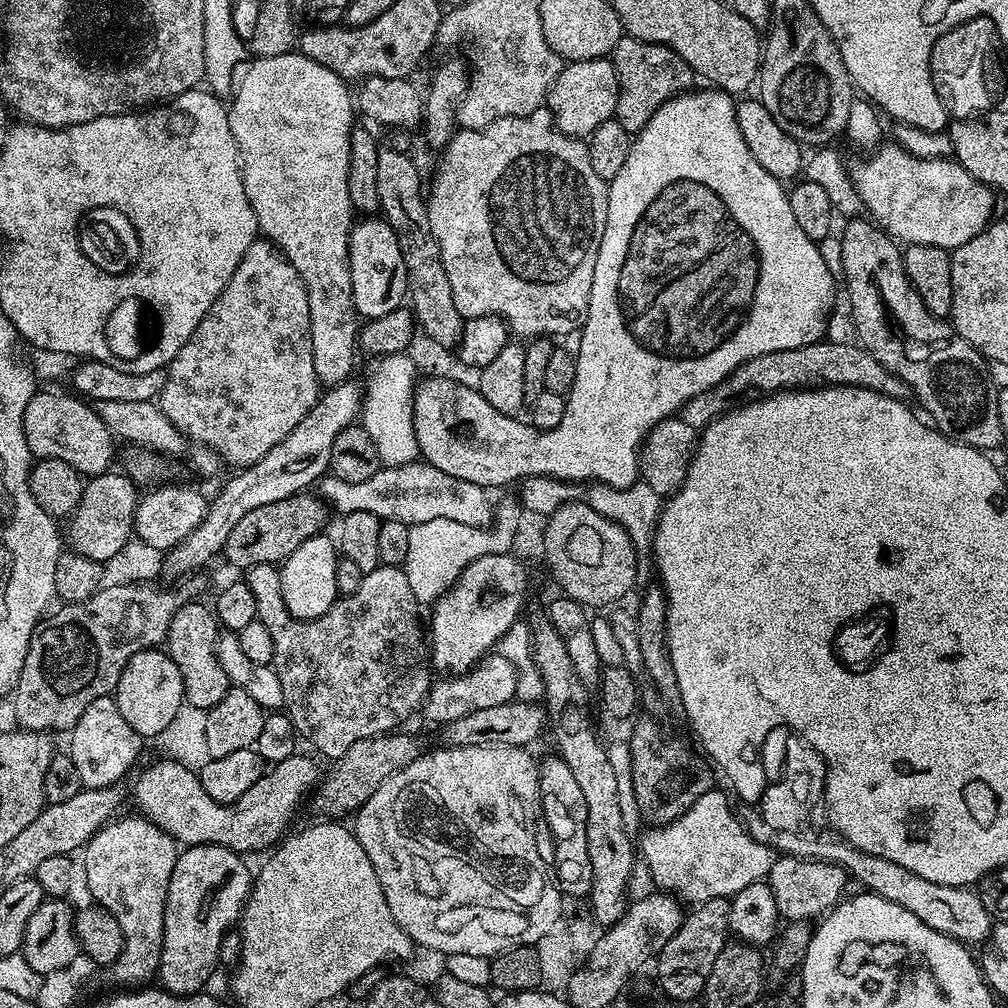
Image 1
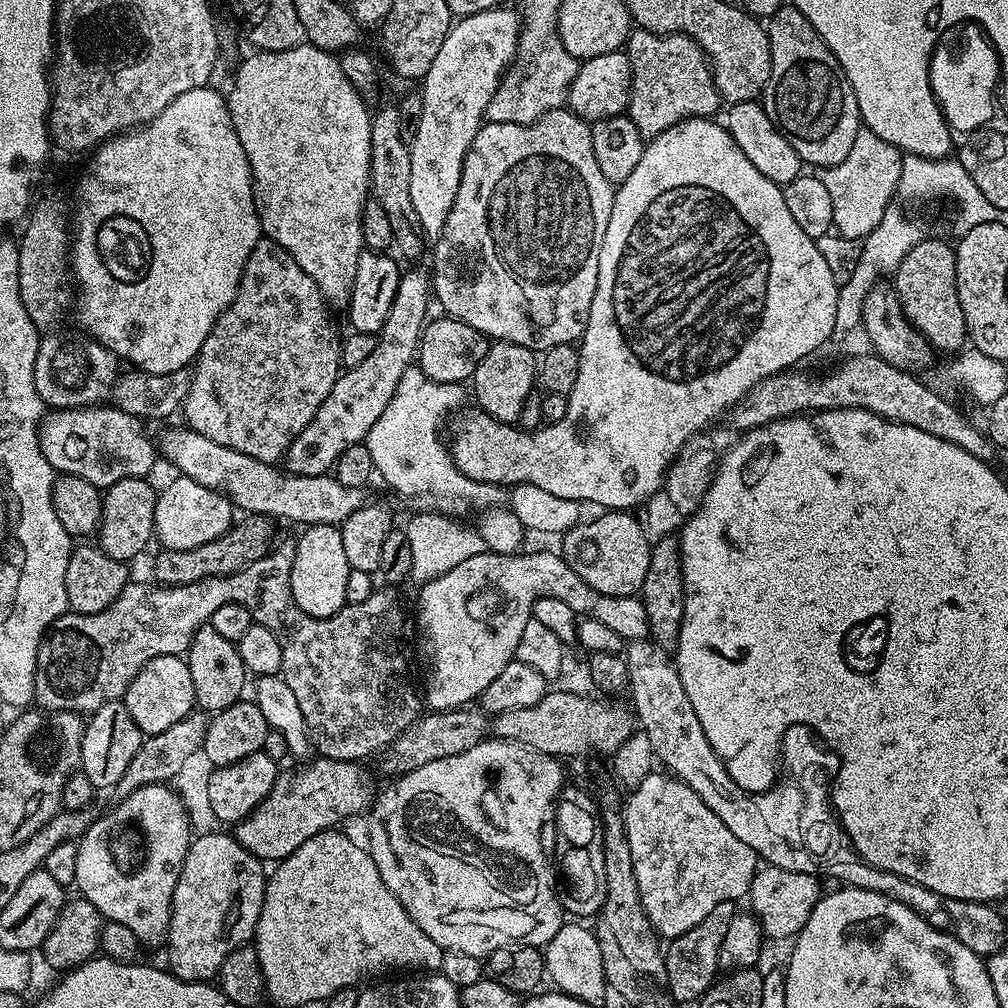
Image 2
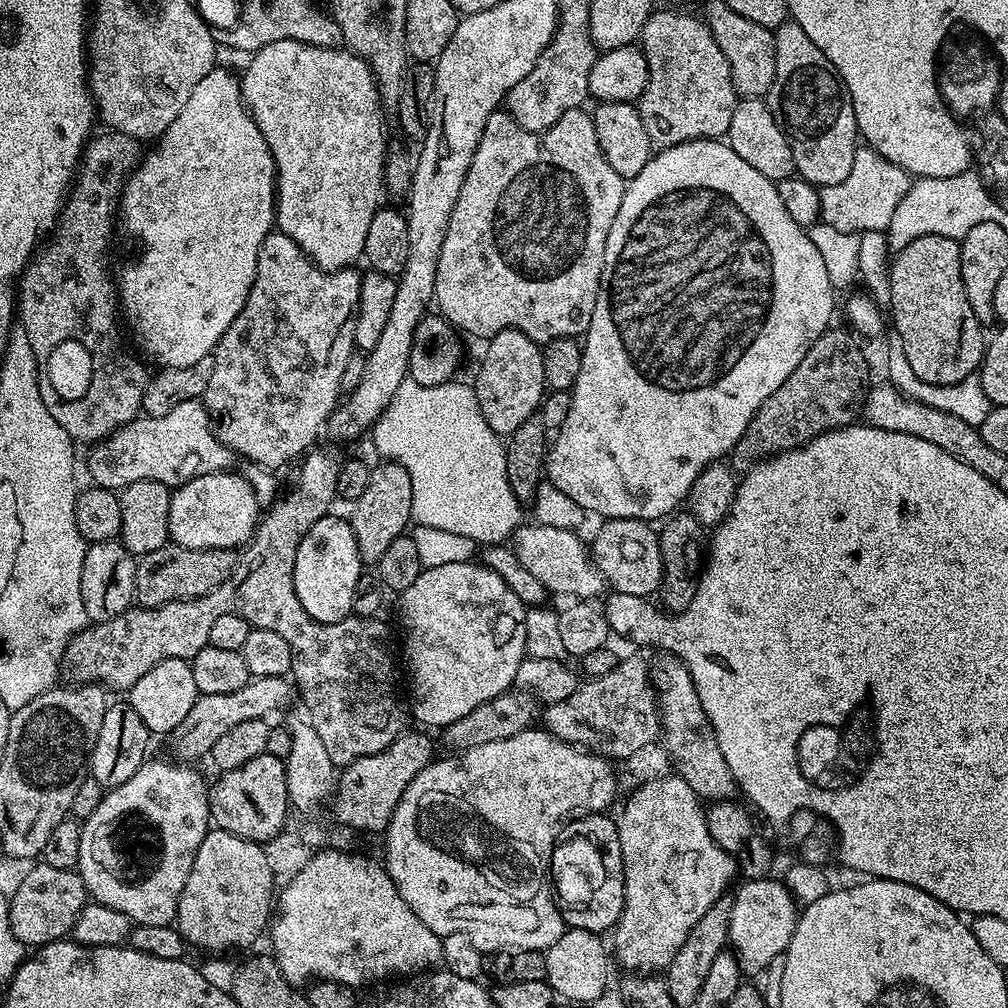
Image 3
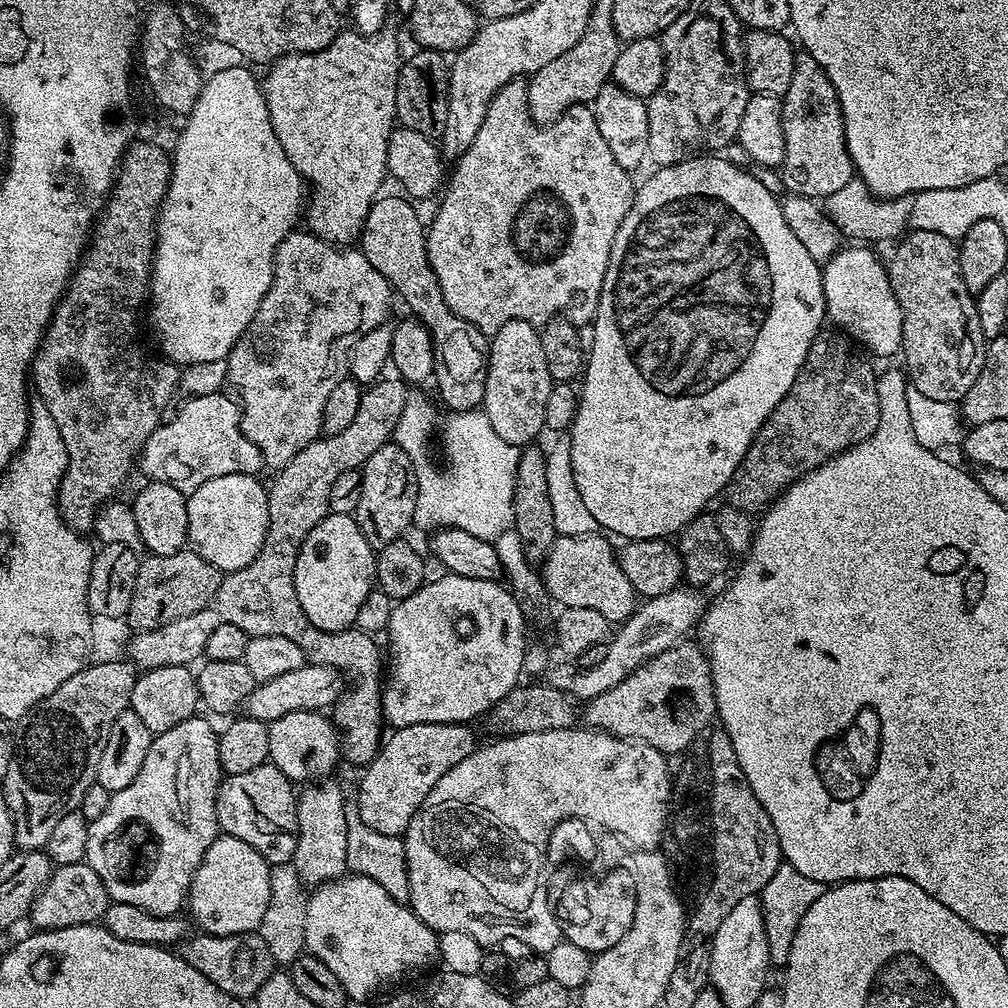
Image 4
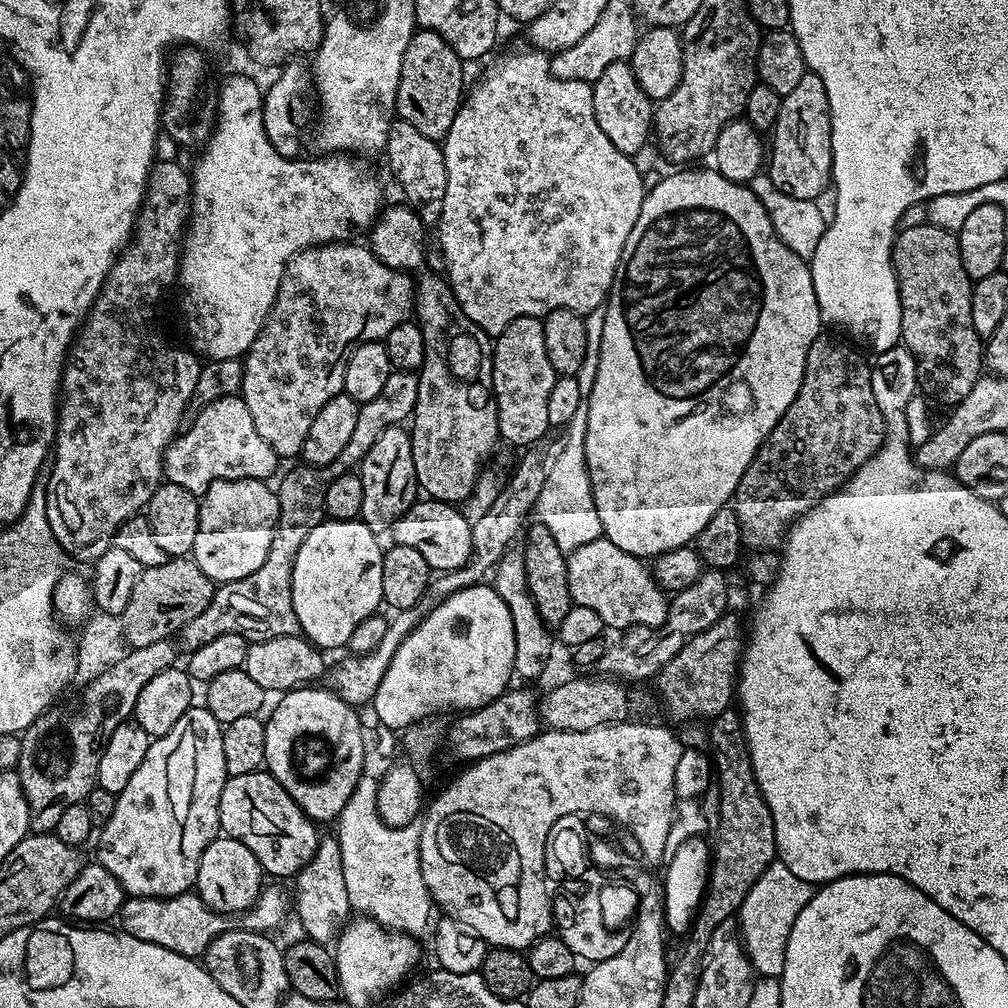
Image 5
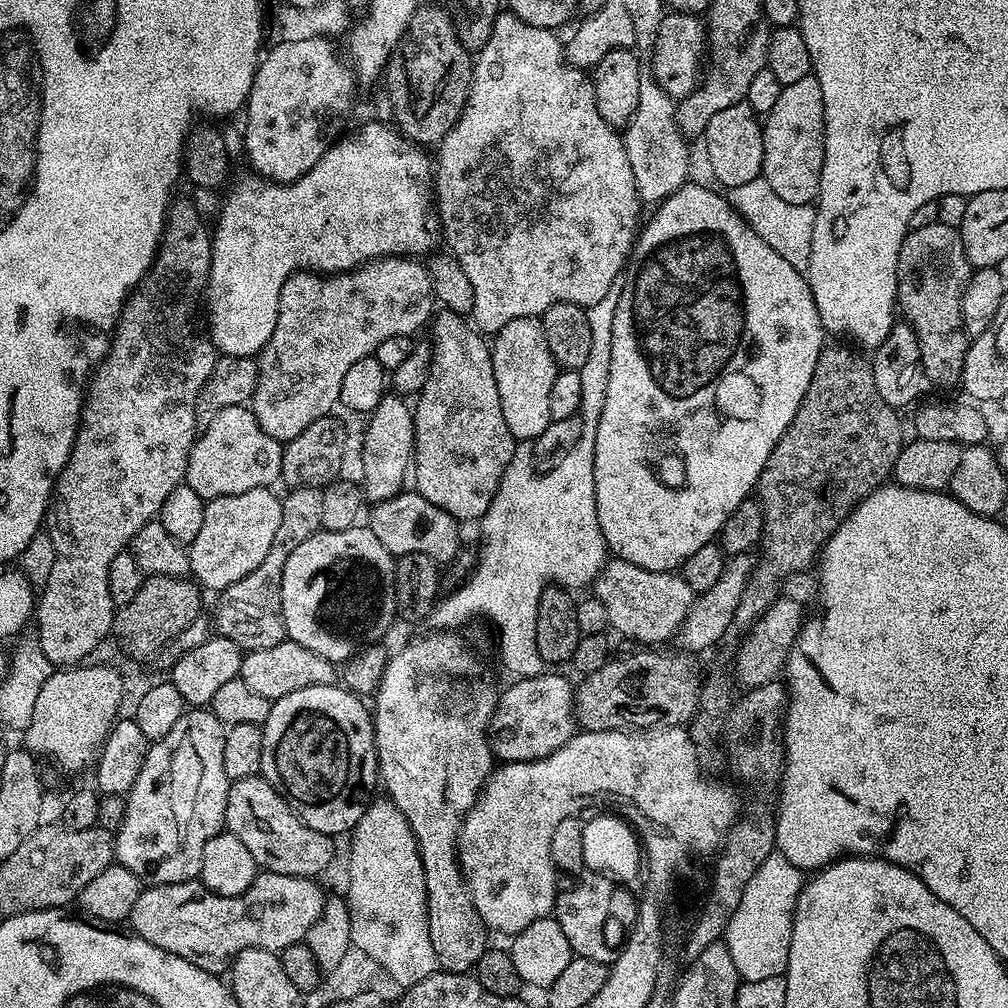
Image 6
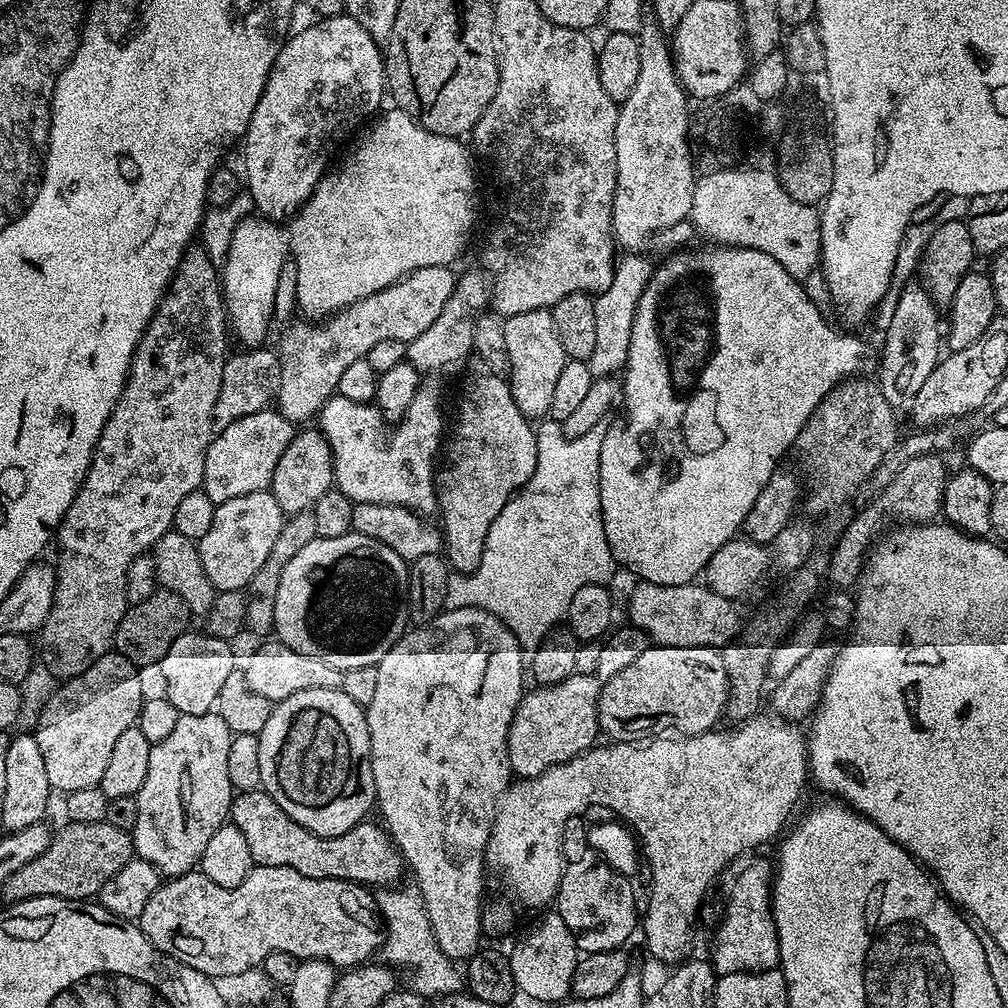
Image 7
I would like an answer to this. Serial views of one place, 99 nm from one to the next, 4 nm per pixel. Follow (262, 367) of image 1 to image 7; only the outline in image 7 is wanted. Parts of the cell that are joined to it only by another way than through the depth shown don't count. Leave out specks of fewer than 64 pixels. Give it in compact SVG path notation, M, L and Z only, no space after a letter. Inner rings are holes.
M426 266L419 268L410 273L409 276L403 276L398 282L394 282L390 286L386 286L382 290L378 290L378 294L370 294L366 298L362 298L358 302L354 302L350 306L340 309L338 312L333 312L331 316L319 322L306 322L308 324L292 324L289 323L288 329L284 332L284 337L280 340L280 348L278 347L278 355L280 357L280 385L276 391L276 399L274 401L275 407L282 413L282 415L293 422L299 420L308 420L315 417L322 410L322 406L329 400L330 397L337 395L336 387L338 382L342 379L342 373L349 368L350 365L359 360L367 358L370 354L370 349L378 342L386 342L389 338L395 340L403 340L405 342L418 338L418 334L422 334L422 330L427 330L434 323L434 318L438 318L438 314L442 314L442 306L446 306L446 302L451 298L452 292L456 288L458 279L457 273L452 273L453 269L448 266Z

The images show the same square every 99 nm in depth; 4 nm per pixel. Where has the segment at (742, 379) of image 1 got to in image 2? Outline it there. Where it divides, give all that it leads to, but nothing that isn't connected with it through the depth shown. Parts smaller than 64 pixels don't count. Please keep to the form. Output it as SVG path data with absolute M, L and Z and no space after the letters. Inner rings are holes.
M869 354L869 356L852 356L849 360L844 360L841 362L837 368L832 368L829 370L825 376L811 376L808 372L796 372L800 370L789 370L786 372L779 372L778 374L774 374L773 376L767 376L762 382L758 382L752 389L750 389L747 394L741 398L739 402L732 408L729 408L726 413L726 421L728 420L728 424L732 428L740 428L739 430L747 430L749 428L761 428L763 424L769 424L772 420L779 420L785 416L794 416L797 414L808 414L813 410L823 410L825 408L865 408L866 410L870 410L874 414L878 414L879 416L885 416L887 420L893 420L894 422L898 422L899 424L905 424L906 426L914 426L918 430L926 430L926 434L934 434L934 438L942 438L946 442L950 442L951 444L957 444L958 446L962 446L962 450L966 450L970 454L974 454L974 458L978 458L979 460L988 462L993 458L992 452L994 453L994 445L991 440L988 439L987 435L983 431L980 432L975 428L974 425L971 424L970 421L967 420L966 417L963 416L962 413L959 412L958 409L955 408L954 405L951 404L950 401L947 400L944 396L939 396L938 393L935 392L932 388L927 388L926 385L923 384L922 381L919 380L919 375L913 374L911 371L899 368L898 366L894 366L890 362L886 362L881 356L875 354Z

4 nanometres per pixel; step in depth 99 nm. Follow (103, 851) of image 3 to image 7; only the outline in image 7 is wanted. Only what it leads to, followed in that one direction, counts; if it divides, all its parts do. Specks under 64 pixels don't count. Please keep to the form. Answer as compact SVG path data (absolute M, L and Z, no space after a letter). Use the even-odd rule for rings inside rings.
M215 711L201 716L181 716L178 726L162 742L153 744L150 750L150 770L146 770L146 782L136 792L138 822L132 831L132 847L141 860L150 862L165 877L184 876L199 865L202 850L210 843L214 830L228 819L232 810L234 789L230 773L226 771L226 757L230 755L233 733Z

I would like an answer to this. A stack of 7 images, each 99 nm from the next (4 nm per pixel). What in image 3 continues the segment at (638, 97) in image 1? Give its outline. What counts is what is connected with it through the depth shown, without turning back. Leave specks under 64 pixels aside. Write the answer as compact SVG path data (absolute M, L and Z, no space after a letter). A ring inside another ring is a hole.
M653 11L642 26L638 47L643 52L648 67L646 90L639 98L638 107L642 126L646 126L646 134L653 145L663 150L687 140L719 140L727 137L738 97L726 54L722 54L707 23L688 12Z

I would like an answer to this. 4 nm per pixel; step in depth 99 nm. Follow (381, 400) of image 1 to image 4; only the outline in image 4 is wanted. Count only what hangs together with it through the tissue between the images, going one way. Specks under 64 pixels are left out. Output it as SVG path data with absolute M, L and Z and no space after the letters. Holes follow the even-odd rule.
M409 391L394 437L394 443L410 454L412 465L416 467L415 527L427 530L457 528L466 530L466 534L474 534L474 538L499 541L499 536L512 528L514 482L521 449L505 442L494 426L490 426L490 418L486 418L482 410L449 411L440 428L448 469L436 472L435 466L428 461L428 435L436 428L437 405L432 405L420 392L423 391Z

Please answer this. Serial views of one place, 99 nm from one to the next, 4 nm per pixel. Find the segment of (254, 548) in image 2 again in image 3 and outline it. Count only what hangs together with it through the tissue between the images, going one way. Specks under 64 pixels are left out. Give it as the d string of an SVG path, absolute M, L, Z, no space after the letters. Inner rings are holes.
M169 542L163 548L139 557L136 565L135 599L138 601L139 607L161 608L163 604L169 604L175 600L193 600L196 596L210 594L218 586L222 586L228 580L233 579L234 573L238 568L236 555L237 553L231 548L203 548L202 550L194 550L193 548L183 548Z

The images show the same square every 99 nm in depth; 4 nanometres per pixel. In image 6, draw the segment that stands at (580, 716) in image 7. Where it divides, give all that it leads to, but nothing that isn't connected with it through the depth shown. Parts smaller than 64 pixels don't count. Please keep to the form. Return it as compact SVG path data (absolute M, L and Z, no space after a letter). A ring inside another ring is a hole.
M545 670L534 678L513 679L512 685L499 693L488 727L488 742L497 761L513 764L546 758L546 754L554 754L558 746L576 735L574 684L556 672Z

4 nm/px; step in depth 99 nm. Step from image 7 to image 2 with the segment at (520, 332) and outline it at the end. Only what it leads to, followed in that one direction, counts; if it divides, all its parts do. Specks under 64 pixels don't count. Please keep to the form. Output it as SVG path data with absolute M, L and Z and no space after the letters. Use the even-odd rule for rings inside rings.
M497 340L489 343L486 358L478 362L478 370L473 374L470 388L476 391L479 411L490 414L503 424L515 425L522 414L522 405L538 384L538 356L526 346L514 342Z

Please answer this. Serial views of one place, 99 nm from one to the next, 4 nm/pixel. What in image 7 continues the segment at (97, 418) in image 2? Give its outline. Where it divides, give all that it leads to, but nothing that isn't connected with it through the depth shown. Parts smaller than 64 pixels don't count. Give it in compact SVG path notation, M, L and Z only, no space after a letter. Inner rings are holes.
M278 410L246 414L246 418L223 425L206 450L202 490L216 504L230 502L230 498L242 498L242 494L269 491L274 466L278 466L278 458L282 458L282 450L290 446L293 435L293 421L287 420Z

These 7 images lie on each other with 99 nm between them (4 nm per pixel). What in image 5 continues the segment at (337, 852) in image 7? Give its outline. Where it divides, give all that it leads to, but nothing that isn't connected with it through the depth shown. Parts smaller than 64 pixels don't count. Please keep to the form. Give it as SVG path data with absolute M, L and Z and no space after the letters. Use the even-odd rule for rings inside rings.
M266 770L229 776L222 786L222 798L218 806L221 833L246 846L260 867L269 877L295 877L306 862L314 858L321 837L316 836L317 825L308 819L298 802L286 794L286 790Z

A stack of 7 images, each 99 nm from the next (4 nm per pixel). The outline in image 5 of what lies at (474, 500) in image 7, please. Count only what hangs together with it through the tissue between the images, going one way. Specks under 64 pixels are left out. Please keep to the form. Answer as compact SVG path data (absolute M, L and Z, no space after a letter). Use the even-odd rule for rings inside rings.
M424 270L424 273L420 277L418 275L415 277L414 320L415 323L420 325L420 333L424 339L424 361L418 370L418 398L414 402L414 410L410 417L410 435L412 438L412 449L414 450L414 474L416 475L416 483L419 491L425 497L460 506L472 495L472 491L476 488L476 481L480 479L482 473L485 471L484 463L491 458L496 444L499 445L501 443L496 402L492 399L492 349L494 344L487 332L483 332L478 326L474 326L474 322L470 322L470 318L466 318L466 314L462 310L458 298L453 294L447 279L435 271Z

